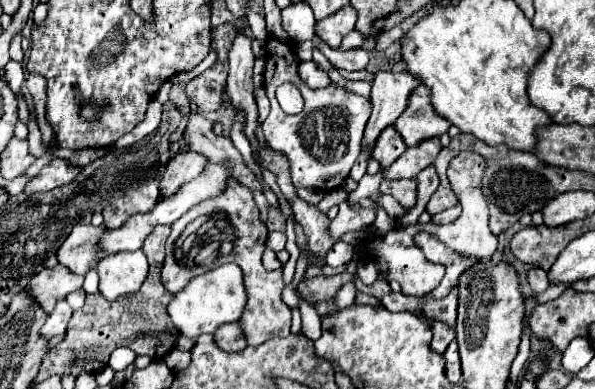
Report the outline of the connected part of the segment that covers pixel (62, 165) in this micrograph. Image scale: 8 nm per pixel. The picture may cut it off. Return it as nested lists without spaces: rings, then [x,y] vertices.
[[[54,158],[54,160],[50,160],[50,162],[38,172],[38,176],[34,176],[34,178],[26,184],[24,192],[26,192],[26,194],[48,192],[48,190],[52,190],[52,188],[58,188],[58,186],[62,186],[62,184],[74,180],[80,170],[82,170],[82,168],[72,168],[66,160]]]

